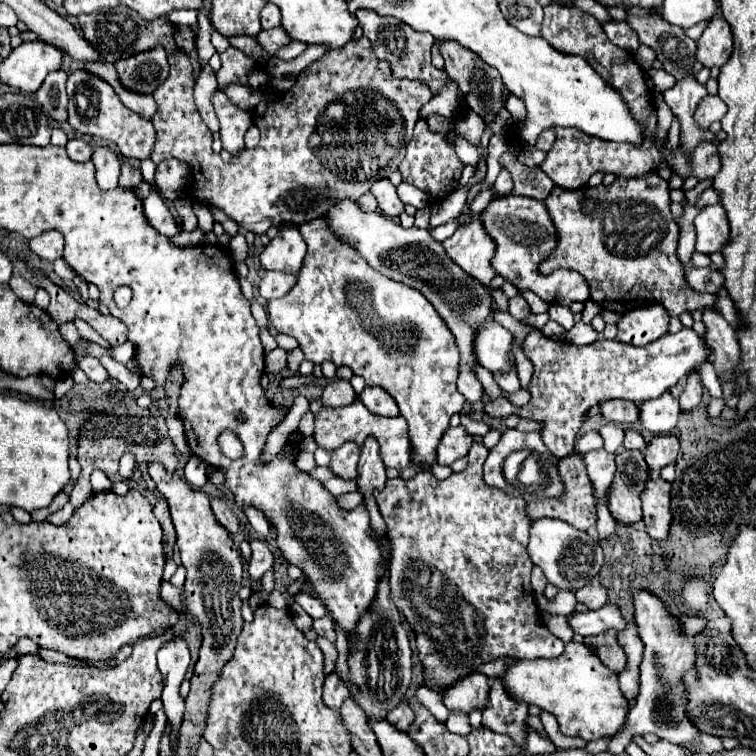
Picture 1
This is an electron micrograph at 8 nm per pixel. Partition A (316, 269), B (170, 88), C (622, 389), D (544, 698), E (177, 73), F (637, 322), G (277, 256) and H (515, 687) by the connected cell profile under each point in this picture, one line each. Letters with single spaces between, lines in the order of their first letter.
A
B E
C
D H
F
G

